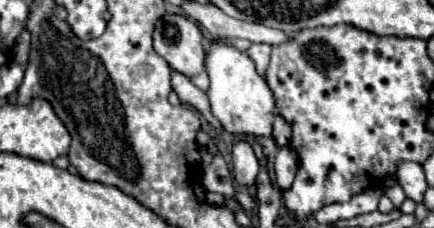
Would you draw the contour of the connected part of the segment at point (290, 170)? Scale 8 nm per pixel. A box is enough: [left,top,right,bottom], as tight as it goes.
[274,146,298,190]

